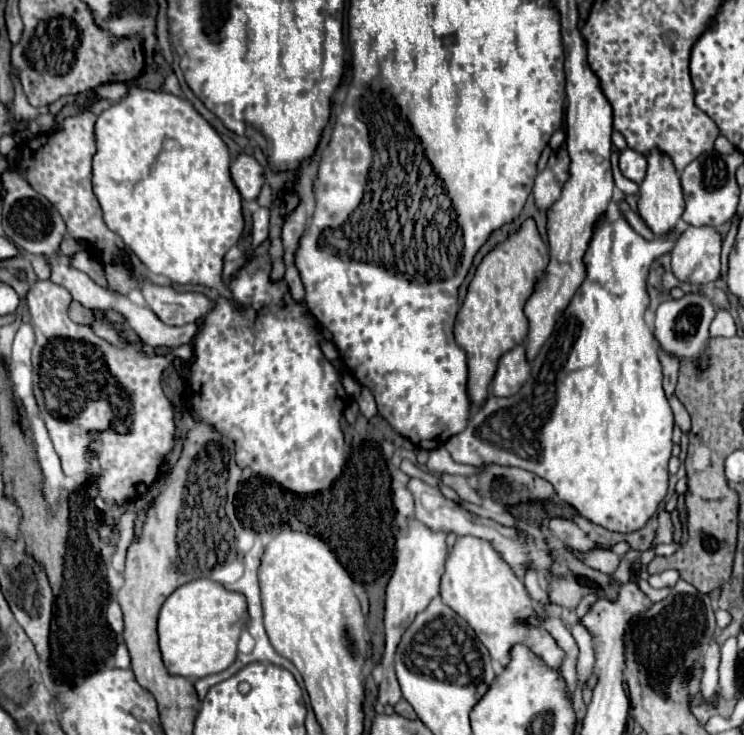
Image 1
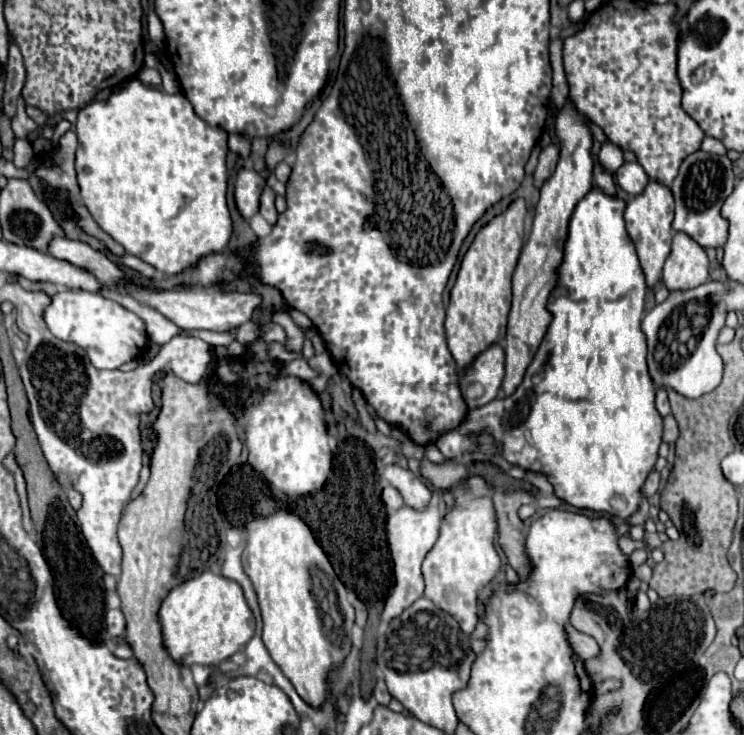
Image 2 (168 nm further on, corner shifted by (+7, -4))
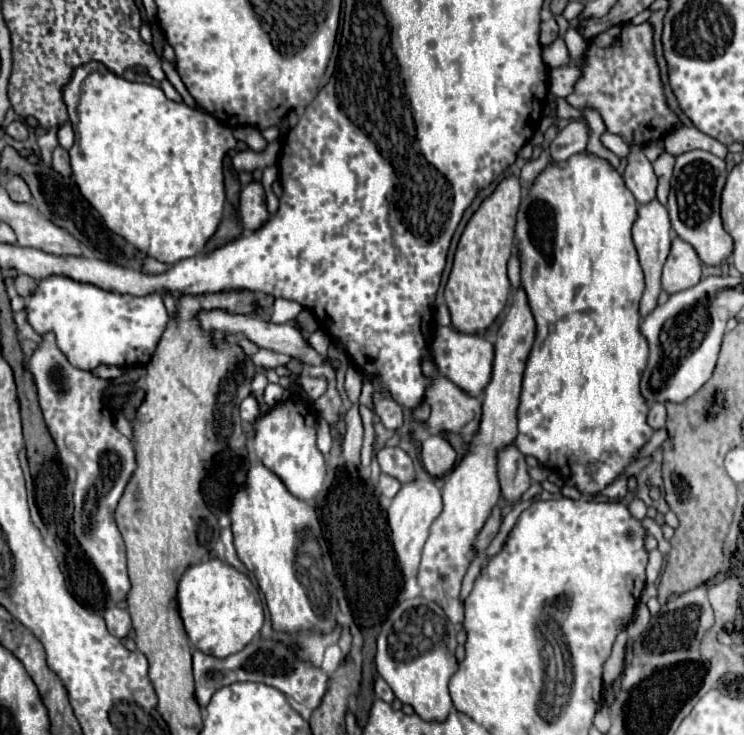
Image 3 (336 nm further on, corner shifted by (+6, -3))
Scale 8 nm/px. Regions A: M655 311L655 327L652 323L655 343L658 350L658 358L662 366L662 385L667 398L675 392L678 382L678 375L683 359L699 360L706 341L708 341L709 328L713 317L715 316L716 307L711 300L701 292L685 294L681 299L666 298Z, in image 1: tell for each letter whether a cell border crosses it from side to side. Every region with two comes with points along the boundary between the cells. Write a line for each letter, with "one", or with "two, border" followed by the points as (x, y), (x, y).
A: two, border (657, 347), (670, 353), (682, 359)

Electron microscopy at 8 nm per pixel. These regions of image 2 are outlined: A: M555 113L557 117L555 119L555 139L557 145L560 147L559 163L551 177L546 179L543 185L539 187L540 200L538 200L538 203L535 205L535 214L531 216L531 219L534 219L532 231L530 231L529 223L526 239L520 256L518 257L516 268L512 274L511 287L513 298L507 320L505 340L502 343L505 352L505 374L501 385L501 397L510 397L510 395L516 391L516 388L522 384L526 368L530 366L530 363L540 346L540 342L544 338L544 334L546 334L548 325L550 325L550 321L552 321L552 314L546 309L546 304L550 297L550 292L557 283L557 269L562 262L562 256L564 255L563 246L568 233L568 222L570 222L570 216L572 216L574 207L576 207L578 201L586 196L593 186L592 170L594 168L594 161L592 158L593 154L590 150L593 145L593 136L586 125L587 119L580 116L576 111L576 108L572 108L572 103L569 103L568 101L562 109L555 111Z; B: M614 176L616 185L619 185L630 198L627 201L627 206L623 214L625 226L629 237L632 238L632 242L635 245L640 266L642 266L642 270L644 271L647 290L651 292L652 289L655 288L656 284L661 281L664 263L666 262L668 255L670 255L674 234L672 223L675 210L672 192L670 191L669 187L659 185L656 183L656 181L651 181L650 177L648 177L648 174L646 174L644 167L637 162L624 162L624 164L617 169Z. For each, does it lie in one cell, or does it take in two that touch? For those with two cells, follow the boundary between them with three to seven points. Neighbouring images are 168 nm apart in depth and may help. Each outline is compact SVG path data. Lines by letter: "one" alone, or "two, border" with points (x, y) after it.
A: one
B: two, border (650, 181), (642, 192), (630, 199)

